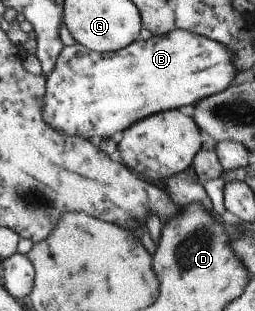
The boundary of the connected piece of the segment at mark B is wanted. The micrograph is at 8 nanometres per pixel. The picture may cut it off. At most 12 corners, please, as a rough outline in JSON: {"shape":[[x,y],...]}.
{"shape":[[176,28],[64,47],[43,121],[85,139],[211,97],[239,71]]}

